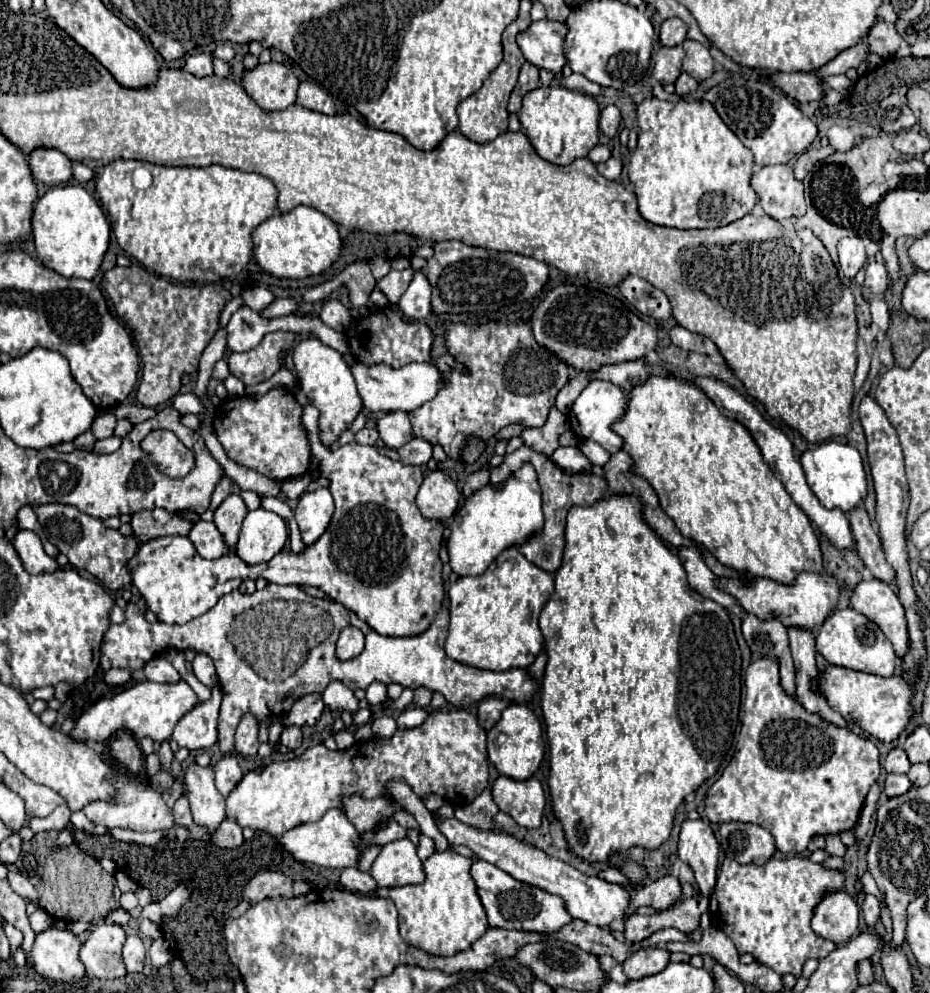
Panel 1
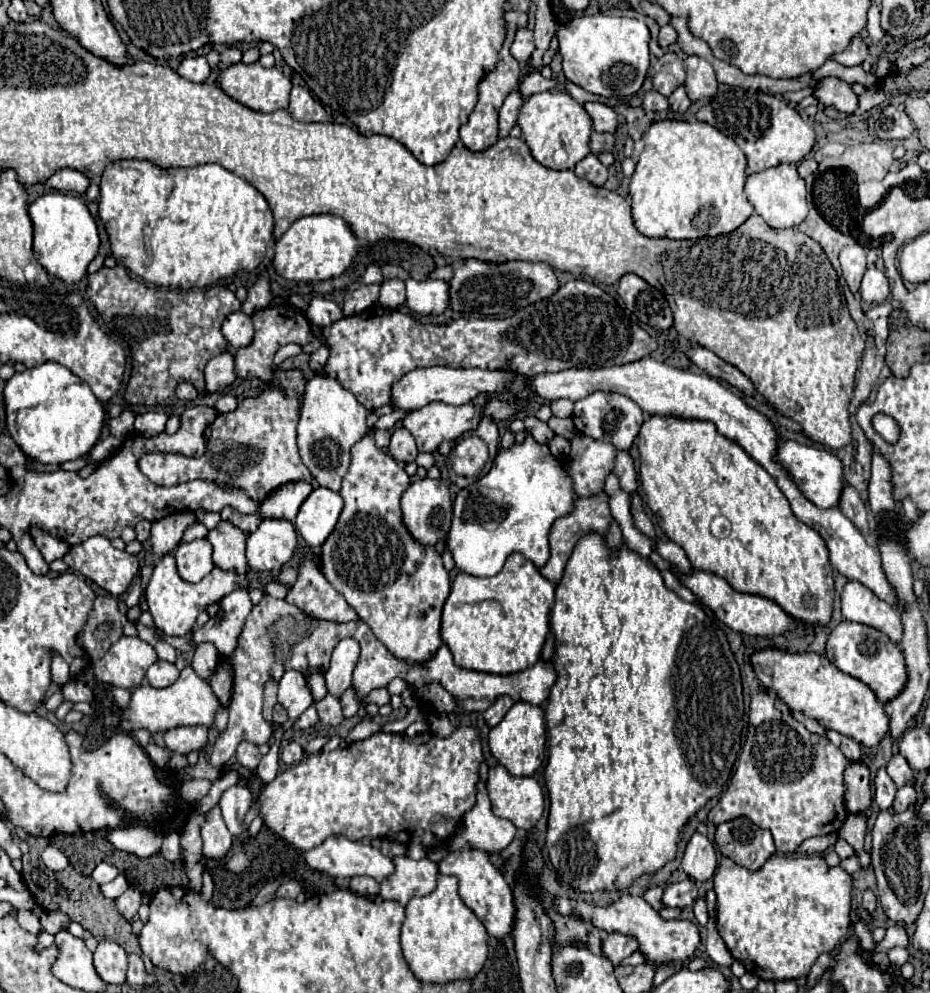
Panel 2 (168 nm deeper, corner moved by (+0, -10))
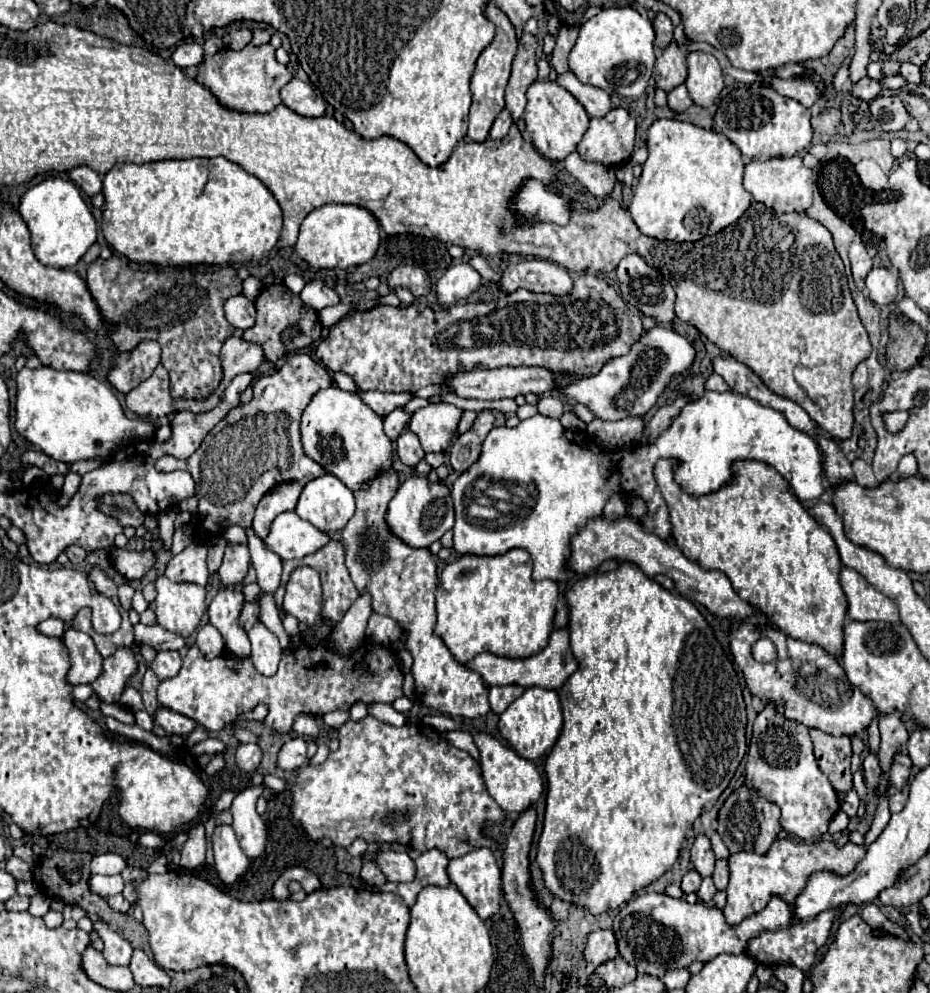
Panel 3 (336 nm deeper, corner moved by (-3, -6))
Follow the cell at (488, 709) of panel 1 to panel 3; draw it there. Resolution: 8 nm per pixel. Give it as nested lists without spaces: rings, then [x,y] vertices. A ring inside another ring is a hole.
[[[506,685],[506,687],[490,687],[490,707],[494,713],[506,711],[506,707],[524,693],[520,685]]]

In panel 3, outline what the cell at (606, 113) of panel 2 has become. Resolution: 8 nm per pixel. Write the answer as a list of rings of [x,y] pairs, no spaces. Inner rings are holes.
[[[572,71],[560,73],[556,77],[556,83],[562,85],[564,89],[568,89],[582,103],[582,107],[588,111],[590,117],[606,115],[606,111],[610,111],[610,107],[612,107],[610,95],[606,91],[602,91],[602,89],[598,89],[594,85],[580,83]]]

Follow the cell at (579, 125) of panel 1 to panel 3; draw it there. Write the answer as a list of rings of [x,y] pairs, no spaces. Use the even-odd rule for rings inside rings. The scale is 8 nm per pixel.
[[[534,81],[526,91],[526,99],[528,103],[524,109],[524,121],[526,131],[532,135],[534,147],[550,159],[564,161],[582,141],[588,129],[588,113],[574,99],[574,95],[560,87],[556,81]]]

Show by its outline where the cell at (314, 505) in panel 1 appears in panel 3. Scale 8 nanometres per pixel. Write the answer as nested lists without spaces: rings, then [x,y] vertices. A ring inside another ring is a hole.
[[[332,473],[308,481],[296,505],[296,513],[302,519],[326,533],[344,529],[354,509],[354,493]]]

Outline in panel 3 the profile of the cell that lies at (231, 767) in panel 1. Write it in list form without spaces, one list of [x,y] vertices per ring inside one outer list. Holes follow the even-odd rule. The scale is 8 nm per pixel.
[[[250,787],[236,795],[232,801],[234,833],[240,841],[242,851],[250,859],[258,859],[266,849],[266,825],[256,811],[256,799],[262,795],[262,787]]]

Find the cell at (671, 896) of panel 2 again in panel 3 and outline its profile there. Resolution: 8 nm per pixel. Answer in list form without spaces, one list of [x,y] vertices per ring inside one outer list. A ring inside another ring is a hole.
[[[694,869],[688,871],[682,879],[682,891],[684,893],[696,893],[700,889],[700,881],[702,881],[702,877],[698,875],[698,871],[694,871]]]

